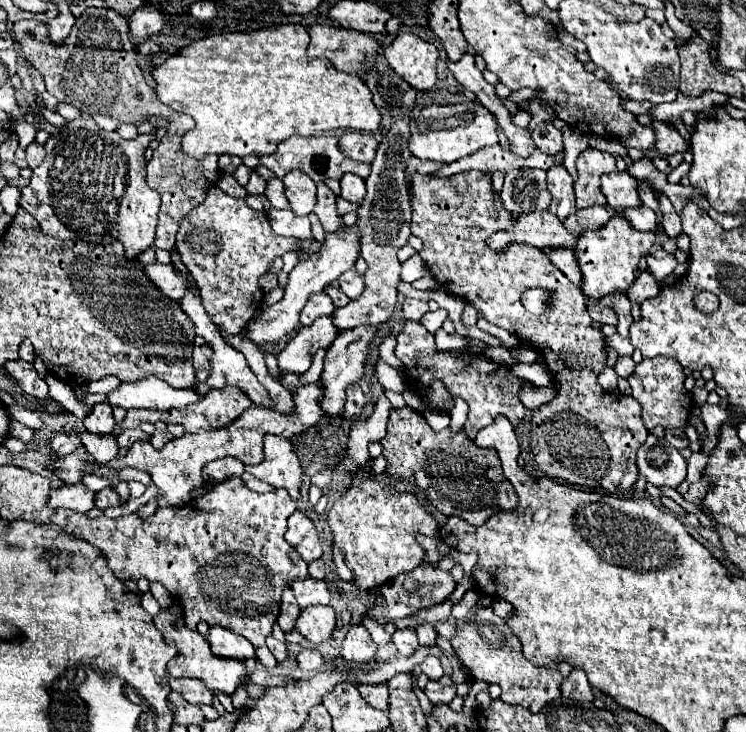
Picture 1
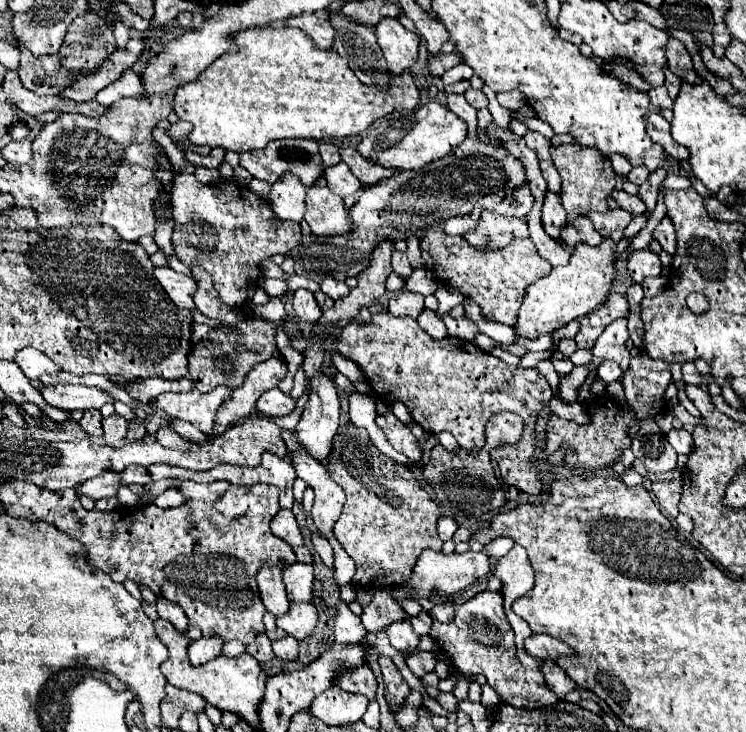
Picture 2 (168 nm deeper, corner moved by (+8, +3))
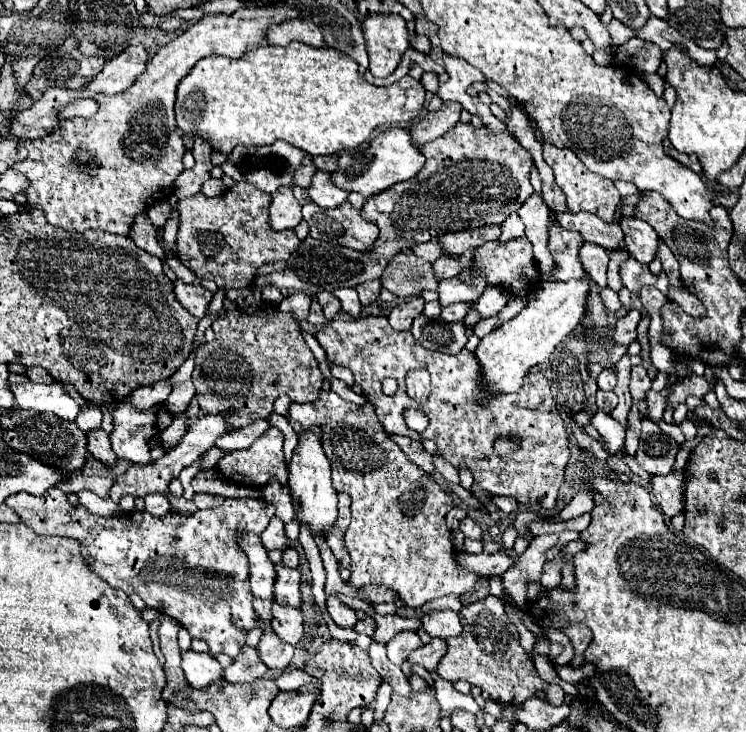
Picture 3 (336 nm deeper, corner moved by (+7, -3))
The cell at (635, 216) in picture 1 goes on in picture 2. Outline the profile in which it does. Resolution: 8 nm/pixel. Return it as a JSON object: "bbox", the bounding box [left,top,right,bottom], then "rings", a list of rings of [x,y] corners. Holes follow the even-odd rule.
{"bbox":[587,208,633,242],"rings":[[[609,208],[607,212],[589,212],[587,216],[591,218],[593,226],[601,236],[611,236],[615,242],[623,238],[625,228],[633,220],[633,214],[625,212],[623,208]]]}

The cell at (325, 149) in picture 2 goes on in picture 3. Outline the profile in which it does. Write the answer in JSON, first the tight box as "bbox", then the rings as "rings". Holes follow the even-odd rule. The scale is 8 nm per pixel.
{"bbox":[292,156,316,188],"rings":[[[306,156],[306,158],[302,160],[302,164],[300,164],[300,168],[294,172],[292,180],[294,180],[296,186],[306,188],[306,186],[310,186],[310,178],[314,176],[314,172],[316,172],[316,168],[314,168],[314,164],[312,164],[312,158]]]}

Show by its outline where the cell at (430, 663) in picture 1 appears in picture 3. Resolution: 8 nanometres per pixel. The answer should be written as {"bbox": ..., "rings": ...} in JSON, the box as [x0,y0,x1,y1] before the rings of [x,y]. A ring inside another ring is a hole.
{"bbox":[408,638,448,672],"rings":[[[432,638],[430,644],[414,650],[414,654],[410,654],[408,660],[410,660],[412,664],[422,664],[426,670],[432,672],[432,670],[436,670],[438,662],[440,662],[440,658],[446,654],[446,650],[448,650],[446,640],[442,640],[442,638]]]}

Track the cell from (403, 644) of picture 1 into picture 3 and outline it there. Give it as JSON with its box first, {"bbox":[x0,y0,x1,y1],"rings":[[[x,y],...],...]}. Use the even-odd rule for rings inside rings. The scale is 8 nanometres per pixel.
{"bbox":[388,630,422,664],"rings":[[[404,630],[404,632],[398,632],[390,642],[388,642],[388,658],[394,662],[394,664],[402,664],[408,654],[416,648],[422,646],[422,640],[420,636],[414,632],[414,630]]]}

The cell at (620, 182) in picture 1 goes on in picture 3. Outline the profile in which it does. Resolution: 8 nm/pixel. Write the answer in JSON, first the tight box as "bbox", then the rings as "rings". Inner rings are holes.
{"bbox":[620,218,658,264],"rings":[[[622,218],[620,226],[624,230],[624,242],[630,256],[634,256],[640,264],[650,264],[656,258],[658,248],[658,234],[648,222],[638,218]]]}

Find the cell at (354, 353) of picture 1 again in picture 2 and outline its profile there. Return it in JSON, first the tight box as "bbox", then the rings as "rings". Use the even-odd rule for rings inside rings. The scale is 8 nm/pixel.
{"bbox":[295,370,339,462],"rings":[[[325,370],[309,378],[309,390],[301,422],[295,428],[299,442],[305,442],[309,454],[321,462],[331,452],[339,428],[339,392]]]}

